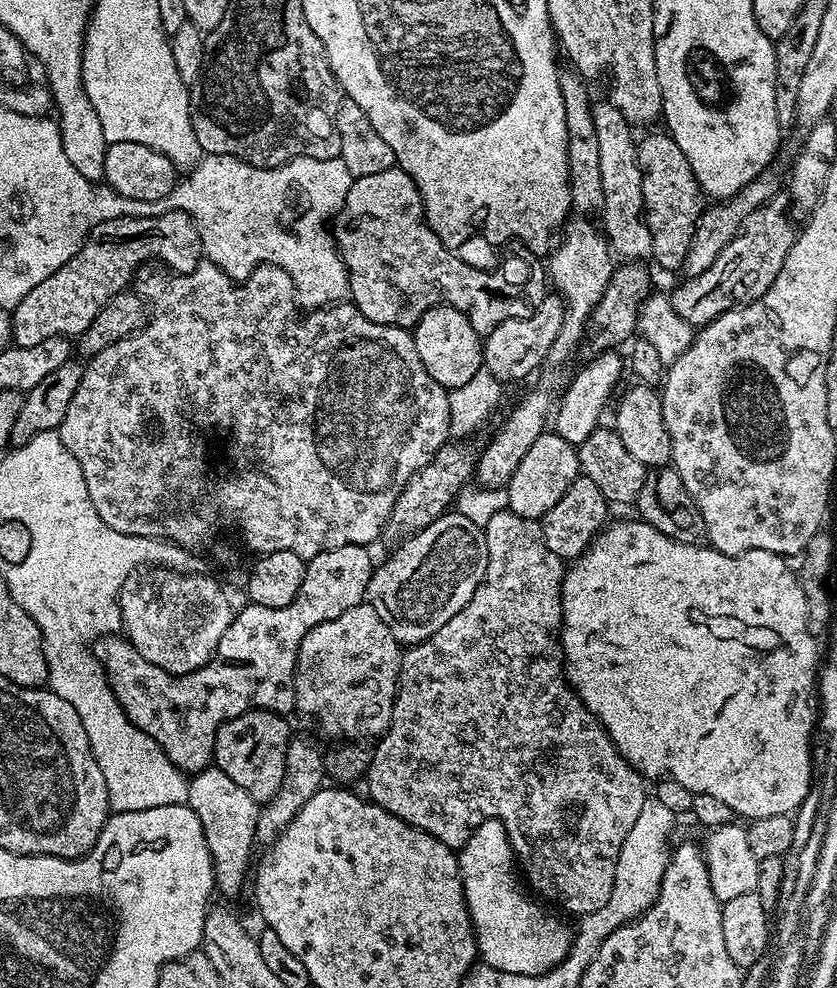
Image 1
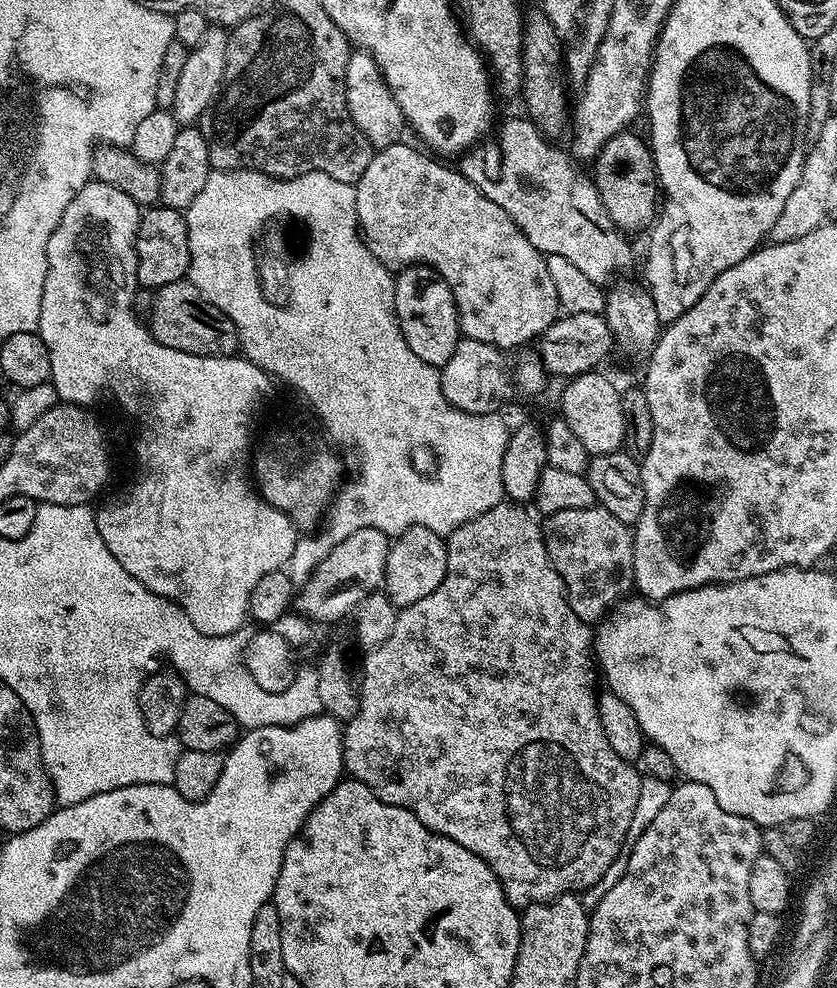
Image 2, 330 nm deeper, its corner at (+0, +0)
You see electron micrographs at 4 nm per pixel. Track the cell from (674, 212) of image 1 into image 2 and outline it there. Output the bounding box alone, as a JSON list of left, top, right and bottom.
[594,130,658,234]

